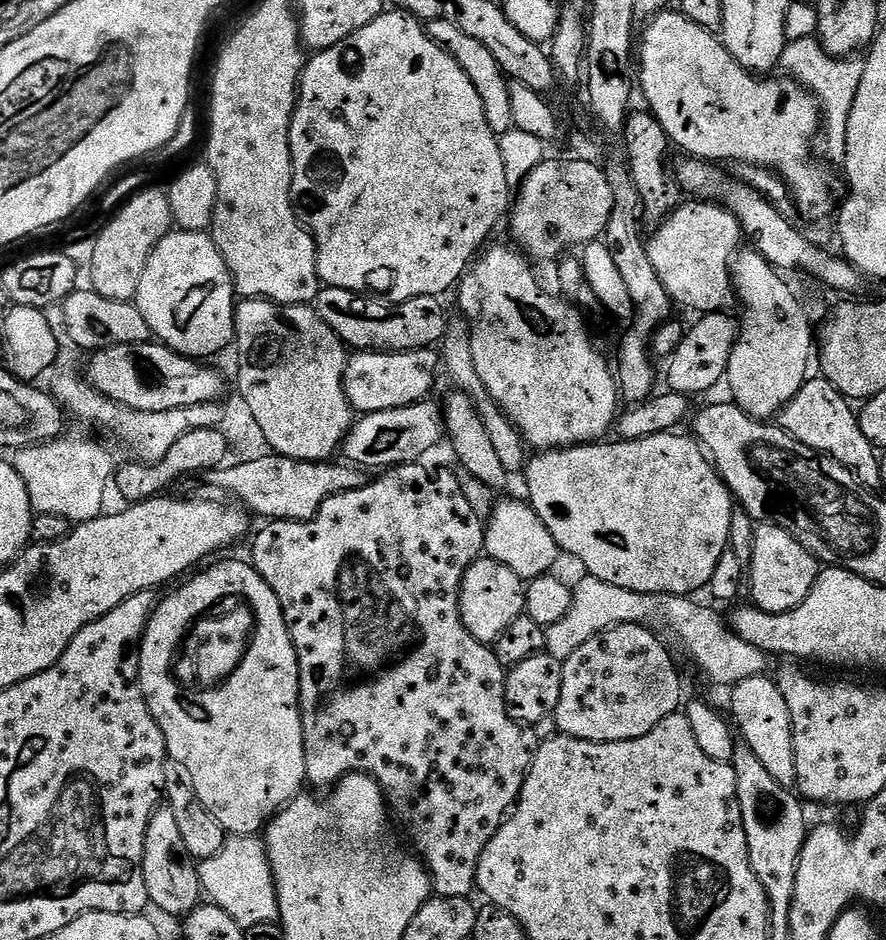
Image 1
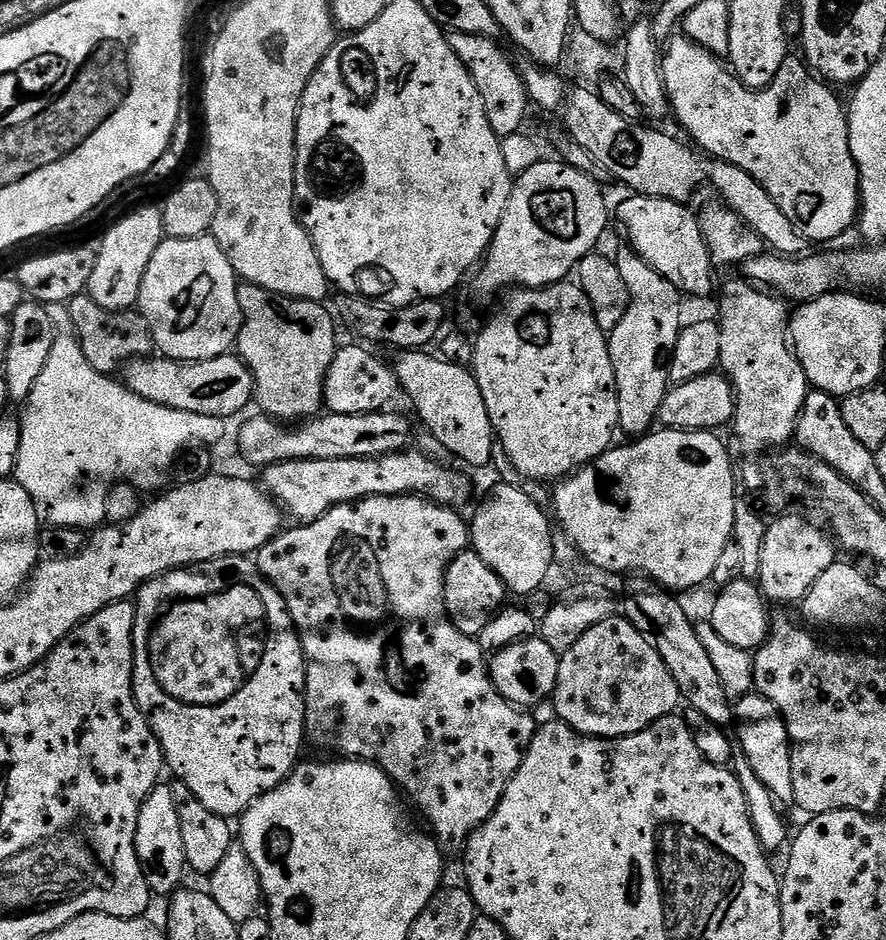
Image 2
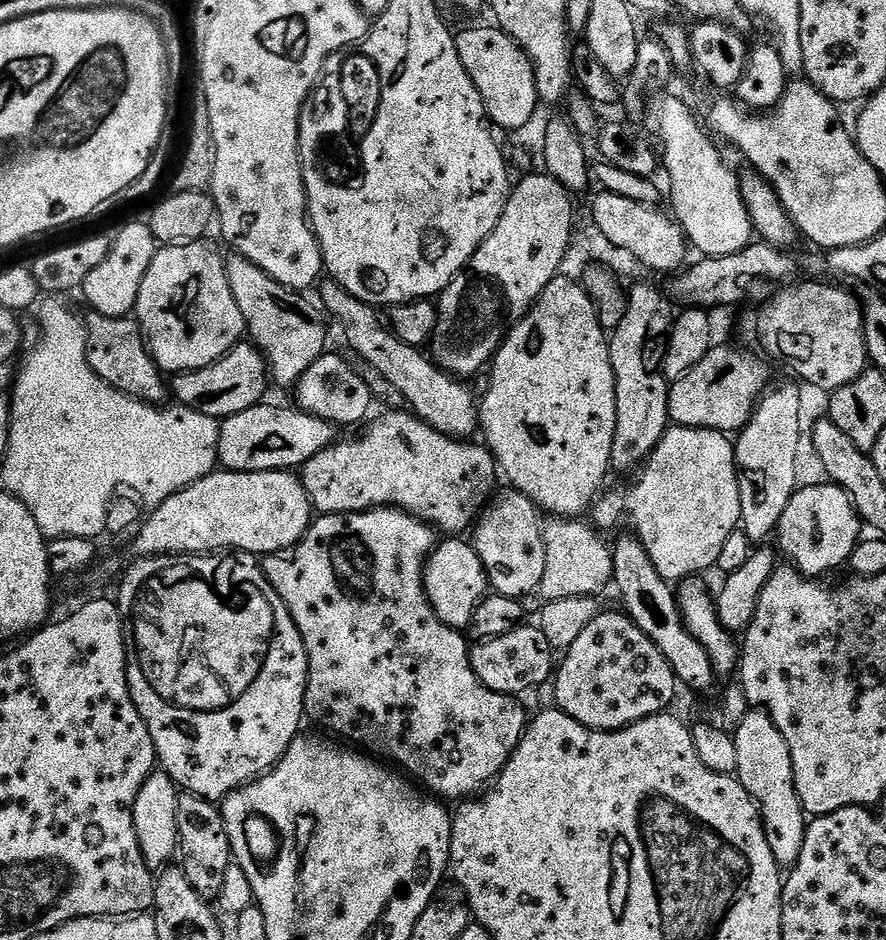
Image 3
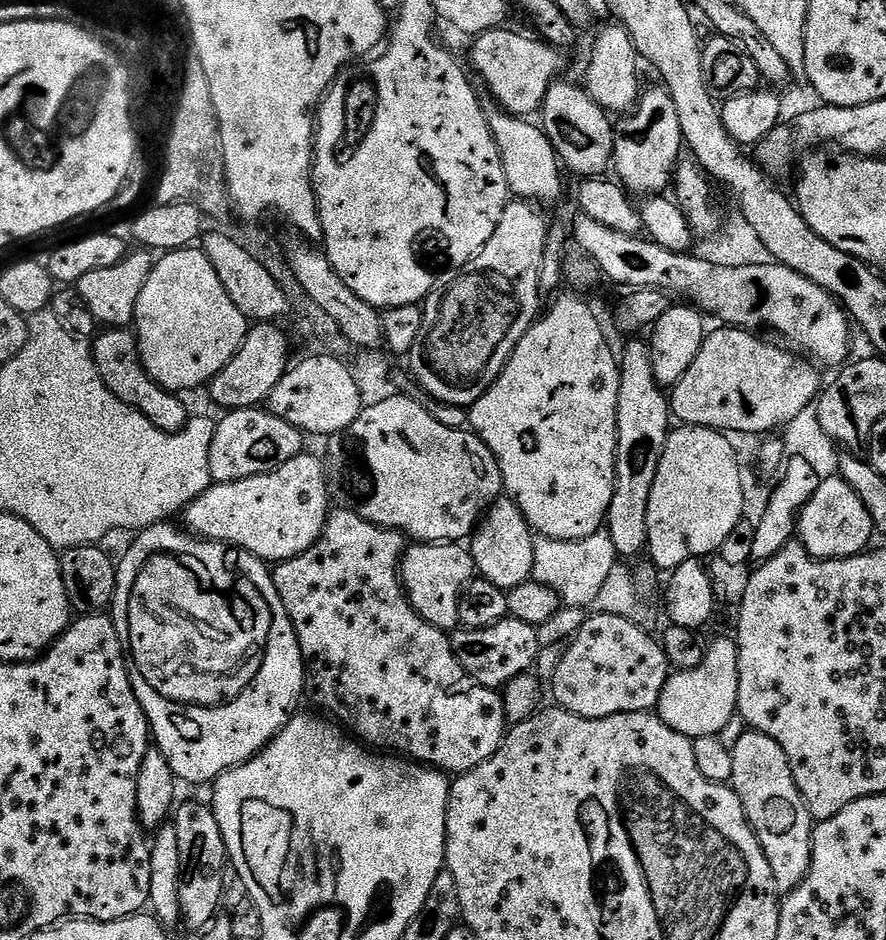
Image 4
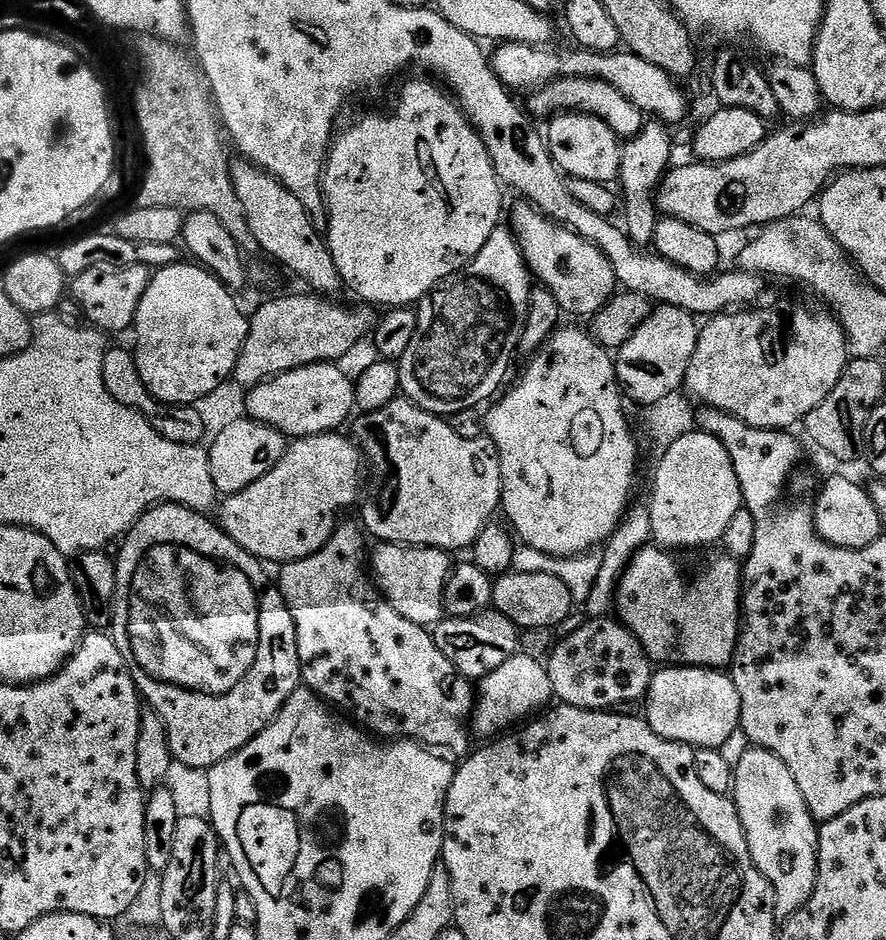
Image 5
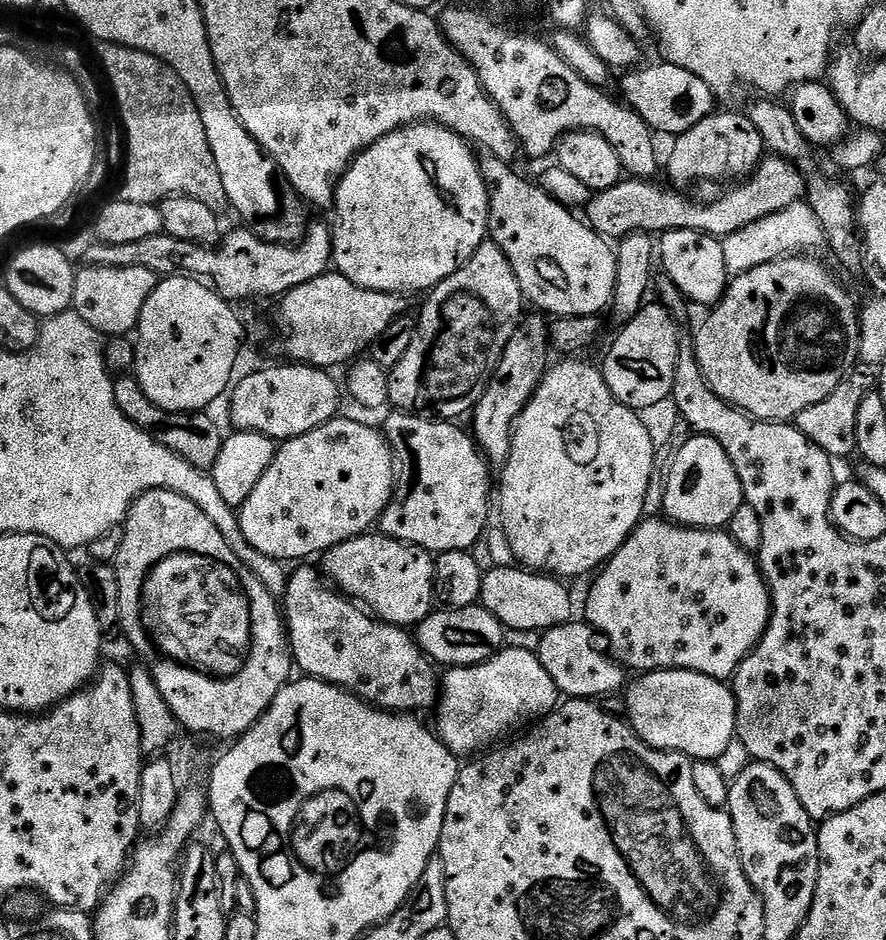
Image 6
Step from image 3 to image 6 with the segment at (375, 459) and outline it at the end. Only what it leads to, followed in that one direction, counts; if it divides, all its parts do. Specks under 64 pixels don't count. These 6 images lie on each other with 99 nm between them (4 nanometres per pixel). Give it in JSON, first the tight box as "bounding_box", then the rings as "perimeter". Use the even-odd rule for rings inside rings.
{"bounding_box":[378,410,494,554],"perimeter":[[[399,410],[391,414],[393,416],[382,424],[384,437],[392,445],[393,453],[397,457],[416,456],[416,481],[401,500],[400,497],[393,499],[388,509],[381,514],[378,521],[379,531],[404,544],[413,544],[433,554],[475,549],[475,544],[479,545],[485,535],[488,515],[494,504],[494,478],[492,482],[492,476],[488,473],[490,465],[479,444],[465,429],[464,433],[459,428],[459,423],[417,416]]]}

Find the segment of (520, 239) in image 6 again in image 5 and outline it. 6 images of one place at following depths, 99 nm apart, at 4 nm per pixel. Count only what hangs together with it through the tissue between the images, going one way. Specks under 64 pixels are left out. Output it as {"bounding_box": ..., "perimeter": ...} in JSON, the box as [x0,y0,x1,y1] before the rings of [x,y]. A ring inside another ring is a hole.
{"bounding_box":[510,202,618,318],"perimeter":[[[520,202],[513,210],[510,227],[520,244],[528,271],[554,294],[554,298],[558,298],[561,313],[591,318],[617,295],[618,281],[606,254],[571,228],[557,224],[527,202]]]}

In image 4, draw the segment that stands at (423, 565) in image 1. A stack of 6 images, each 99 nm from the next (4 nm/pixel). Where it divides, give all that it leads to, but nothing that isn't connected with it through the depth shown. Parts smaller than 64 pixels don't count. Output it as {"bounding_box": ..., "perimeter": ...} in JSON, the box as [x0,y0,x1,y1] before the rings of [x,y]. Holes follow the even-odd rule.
{"bounding_box":[271,506,510,774],"perimeter":[[[340,506],[337,510],[329,511],[328,520],[324,523],[322,534],[310,550],[306,550],[300,556],[295,556],[289,560],[279,561],[271,569],[272,581],[286,606],[288,616],[292,620],[294,630],[298,634],[300,649],[304,655],[304,687],[307,699],[313,700],[320,708],[325,708],[329,712],[329,717],[337,716],[341,720],[341,725],[348,724],[347,731],[351,733],[357,741],[371,746],[376,750],[387,750],[392,754],[399,754],[415,763],[425,765],[429,768],[437,769],[445,774],[459,774],[469,772],[486,758],[490,758],[502,746],[506,733],[510,728],[510,721],[504,709],[504,697],[497,689],[482,686],[465,672],[462,662],[452,649],[452,641],[449,633],[438,630],[430,626],[430,622],[416,613],[414,606],[408,600],[408,594],[404,590],[404,581],[400,578],[398,571],[400,561],[404,559],[404,549],[406,547],[406,537],[402,532],[395,532],[393,528],[379,528],[377,524],[366,522],[358,513],[352,511],[347,506]]]}

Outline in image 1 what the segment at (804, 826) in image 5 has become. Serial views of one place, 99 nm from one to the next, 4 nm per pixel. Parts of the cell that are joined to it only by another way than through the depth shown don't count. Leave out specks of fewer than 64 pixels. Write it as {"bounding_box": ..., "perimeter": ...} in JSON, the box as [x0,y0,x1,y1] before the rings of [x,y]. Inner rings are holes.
{"bounding_box":[730,674,796,786],"perimeter":[[[768,674],[746,678],[746,682],[735,684],[731,692],[730,716],[743,743],[748,744],[750,750],[754,750],[754,755],[760,759],[762,766],[766,766],[770,778],[789,786],[795,785],[796,759],[790,710],[786,710],[786,700],[782,698],[782,690],[776,685],[775,679]]]}

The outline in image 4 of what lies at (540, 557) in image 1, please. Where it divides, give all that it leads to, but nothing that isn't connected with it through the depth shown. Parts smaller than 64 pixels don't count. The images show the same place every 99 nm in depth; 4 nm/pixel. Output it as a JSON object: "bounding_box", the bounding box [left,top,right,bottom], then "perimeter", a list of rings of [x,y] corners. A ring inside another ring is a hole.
{"bounding_box":[468,498,534,592],"perimeter":[[[501,498],[492,504],[477,525],[468,549],[474,558],[477,573],[483,579],[509,592],[531,579],[534,542],[534,533],[525,516],[512,500]]]}

